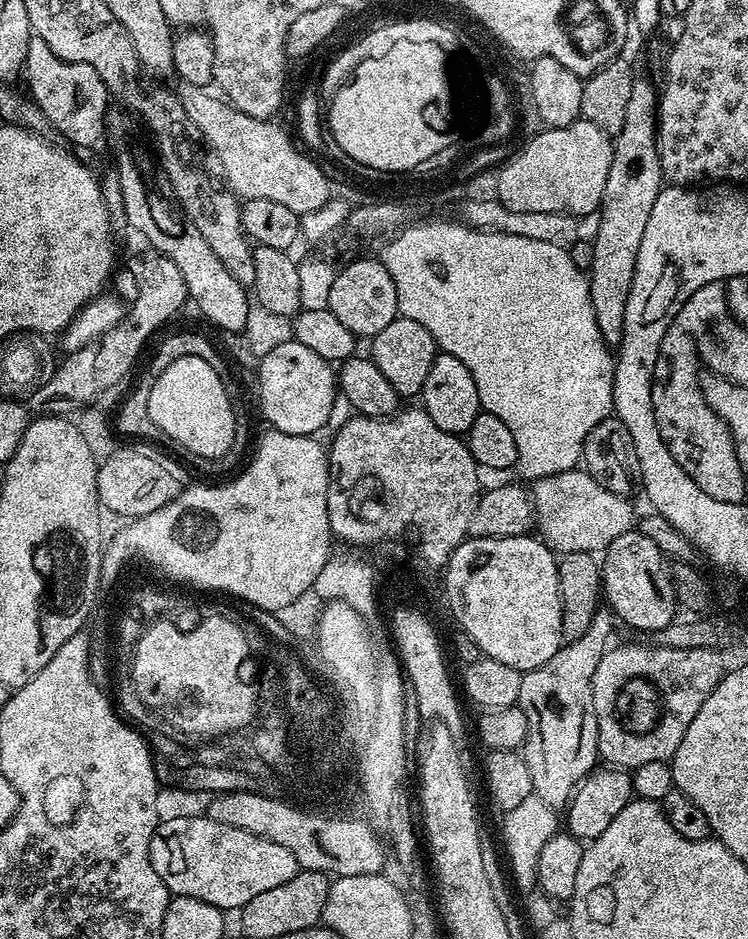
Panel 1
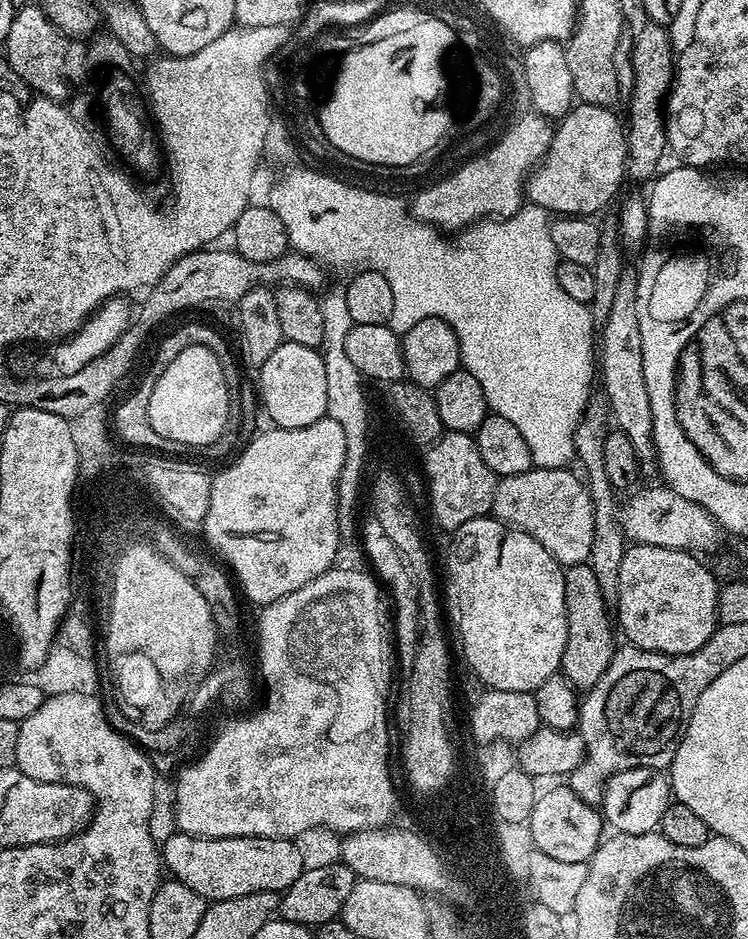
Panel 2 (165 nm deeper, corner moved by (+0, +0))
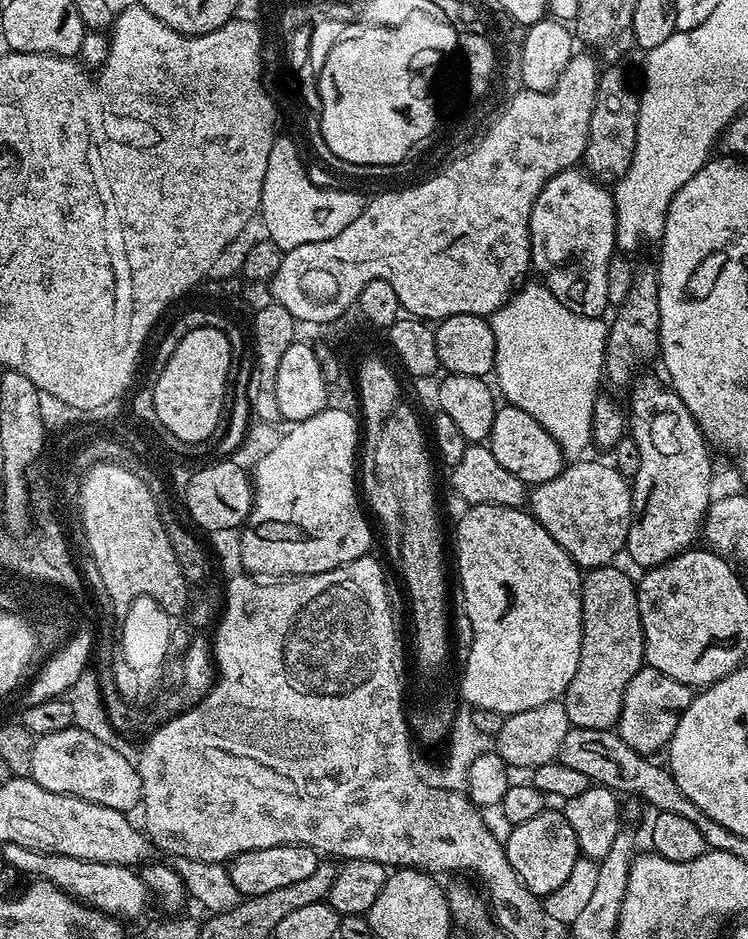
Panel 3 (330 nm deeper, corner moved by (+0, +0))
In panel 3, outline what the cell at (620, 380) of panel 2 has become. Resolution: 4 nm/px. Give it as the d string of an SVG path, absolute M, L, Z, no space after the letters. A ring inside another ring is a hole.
M637 375L627 393L628 404L626 400L626 428L632 440L638 442L642 461L638 474L630 480L632 521L626 556L640 570L656 568L689 551L701 535L708 506L714 499L714 456L708 441L682 398L661 377L660 381L656 376L644 375Z

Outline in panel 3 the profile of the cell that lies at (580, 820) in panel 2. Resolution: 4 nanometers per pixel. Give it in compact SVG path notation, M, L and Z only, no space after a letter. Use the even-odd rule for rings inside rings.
M545 810L534 814L534 818L527 822L511 825L503 846L506 858L510 858L510 866L514 866L520 881L538 898L548 896L562 886L570 878L576 860L581 857L578 838L560 810Z

